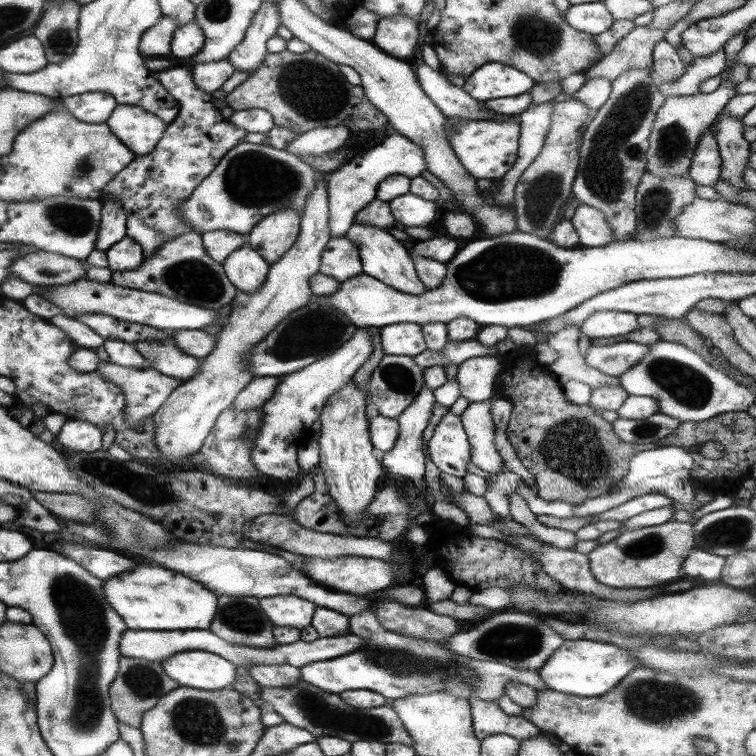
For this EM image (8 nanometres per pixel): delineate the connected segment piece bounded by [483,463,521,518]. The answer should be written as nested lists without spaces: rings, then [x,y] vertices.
[[[502,463],[500,472],[486,475],[486,492],[483,497],[490,509],[501,518],[509,518],[510,495],[519,490],[521,478]]]

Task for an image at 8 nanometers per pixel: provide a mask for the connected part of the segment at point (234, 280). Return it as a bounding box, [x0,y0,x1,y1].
[222,239,270,294]

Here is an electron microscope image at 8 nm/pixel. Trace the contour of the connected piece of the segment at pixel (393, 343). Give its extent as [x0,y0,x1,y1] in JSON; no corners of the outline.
[380,323,427,357]

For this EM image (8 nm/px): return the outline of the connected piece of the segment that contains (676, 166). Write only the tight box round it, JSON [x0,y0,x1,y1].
[646,68,736,178]

